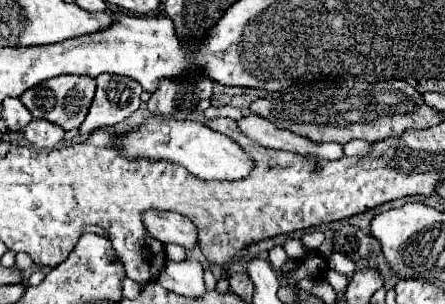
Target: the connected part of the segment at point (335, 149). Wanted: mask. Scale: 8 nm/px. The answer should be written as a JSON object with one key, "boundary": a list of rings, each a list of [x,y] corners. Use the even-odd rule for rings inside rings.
{"boundary":[[[255,113],[245,115],[237,121],[241,131],[267,149],[289,149],[299,151],[301,155],[317,155],[323,159],[337,159],[343,155],[341,145],[337,143],[311,143],[305,137],[289,133],[287,129],[277,129],[269,119]]]}

